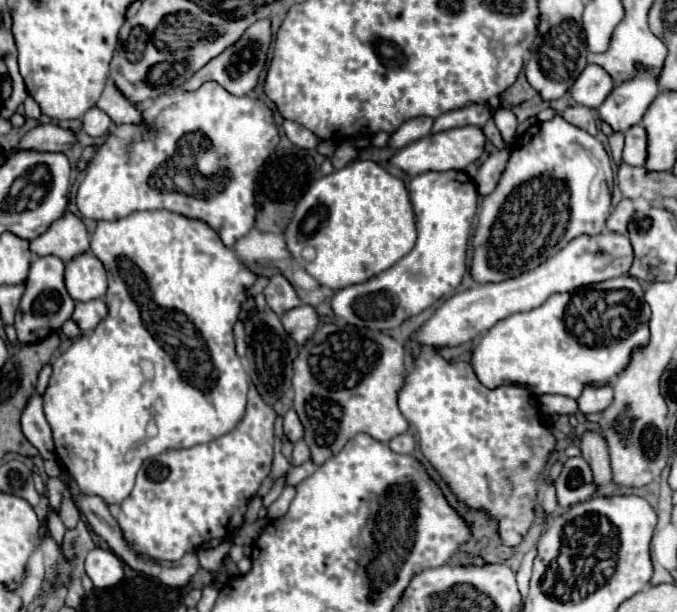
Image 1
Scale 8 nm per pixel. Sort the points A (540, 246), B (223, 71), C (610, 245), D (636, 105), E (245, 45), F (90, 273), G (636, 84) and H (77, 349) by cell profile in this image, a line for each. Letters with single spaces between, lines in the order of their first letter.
A
B E
C
D G
F
H

